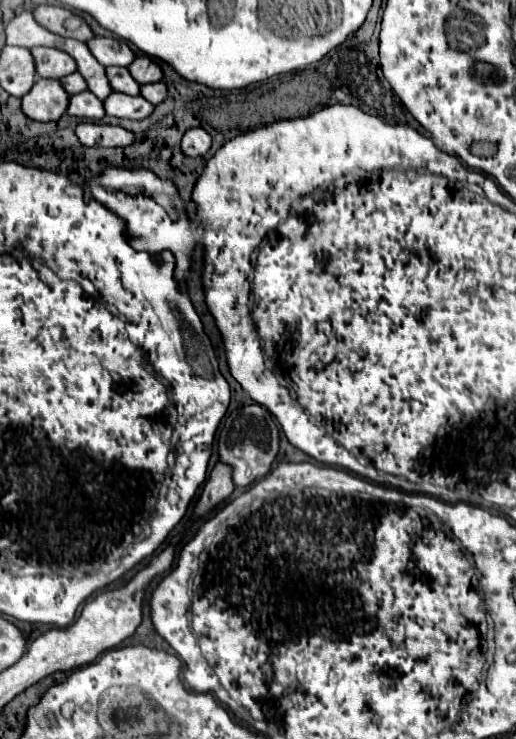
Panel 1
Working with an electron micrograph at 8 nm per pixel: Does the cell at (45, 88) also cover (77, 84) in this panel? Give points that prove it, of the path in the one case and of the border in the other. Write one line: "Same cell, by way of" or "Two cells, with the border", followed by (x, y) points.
Two cells, with the border (59, 80), (60, 85), (62, 85), (62, 87), (64, 88), (64, 91), (68, 95), (70, 95)

